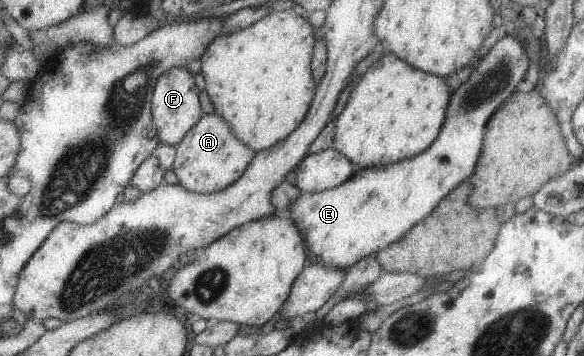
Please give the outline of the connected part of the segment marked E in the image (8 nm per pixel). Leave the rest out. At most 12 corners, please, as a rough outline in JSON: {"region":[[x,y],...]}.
{"region":[[504,35],[450,92],[427,149],[301,192],[307,262],[279,309],[318,310],[346,268],[399,241],[469,179],[524,79]]}

